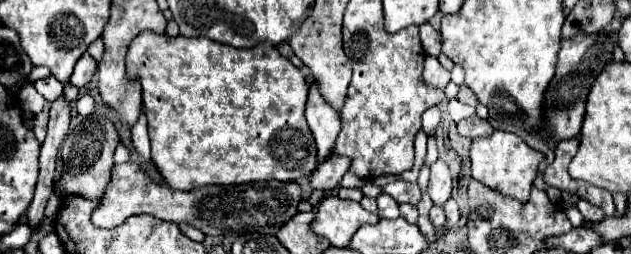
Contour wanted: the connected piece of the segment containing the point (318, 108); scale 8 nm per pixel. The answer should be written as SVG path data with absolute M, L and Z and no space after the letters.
M310 82L306 120L318 144L318 164L322 164L332 156L332 146L340 134L340 118L336 110L320 96L316 82Z

